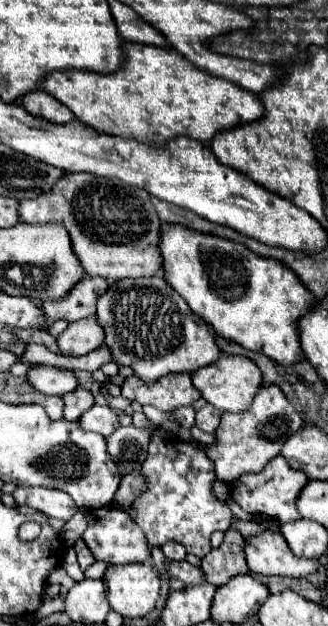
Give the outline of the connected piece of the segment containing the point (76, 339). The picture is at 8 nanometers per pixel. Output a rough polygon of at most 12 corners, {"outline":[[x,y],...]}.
{"outline":[[96,317],[70,323],[58,337],[62,355],[98,349],[104,331]]}

